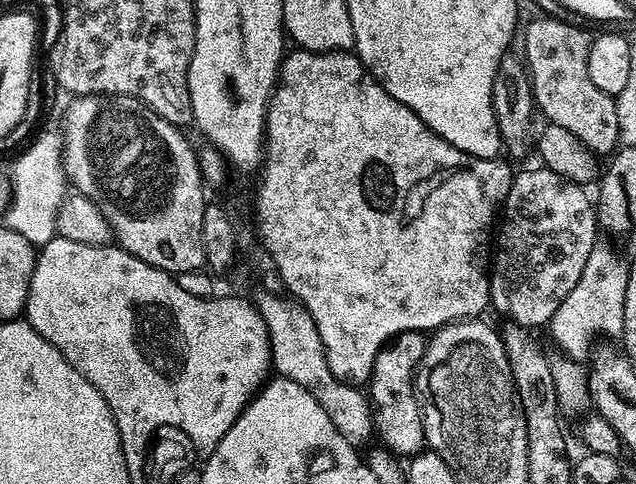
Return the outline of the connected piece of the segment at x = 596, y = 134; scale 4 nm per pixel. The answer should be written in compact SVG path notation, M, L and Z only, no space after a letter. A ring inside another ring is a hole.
M537 16L526 26L522 42L526 45L524 61L530 71L535 107L546 117L547 123L568 128L596 156L613 155L619 149L618 117L615 95L600 92L588 76L588 52L592 34L573 26L570 20L551 16Z

